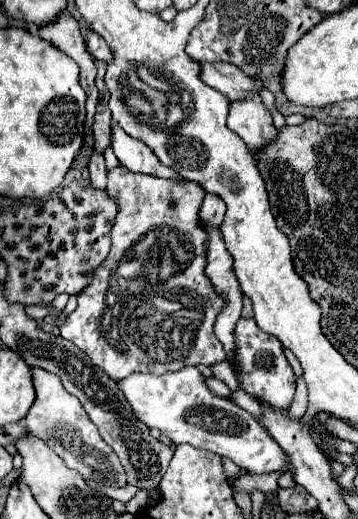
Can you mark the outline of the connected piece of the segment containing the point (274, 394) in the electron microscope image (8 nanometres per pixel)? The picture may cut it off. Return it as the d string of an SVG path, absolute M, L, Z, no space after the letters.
M244 319L234 327L234 343L236 351L230 359L230 365L236 373L238 385L242 391L252 395L254 399L270 405L276 411L288 411L294 401L294 371L282 353L282 345L272 339L268 333L262 333L254 319Z

